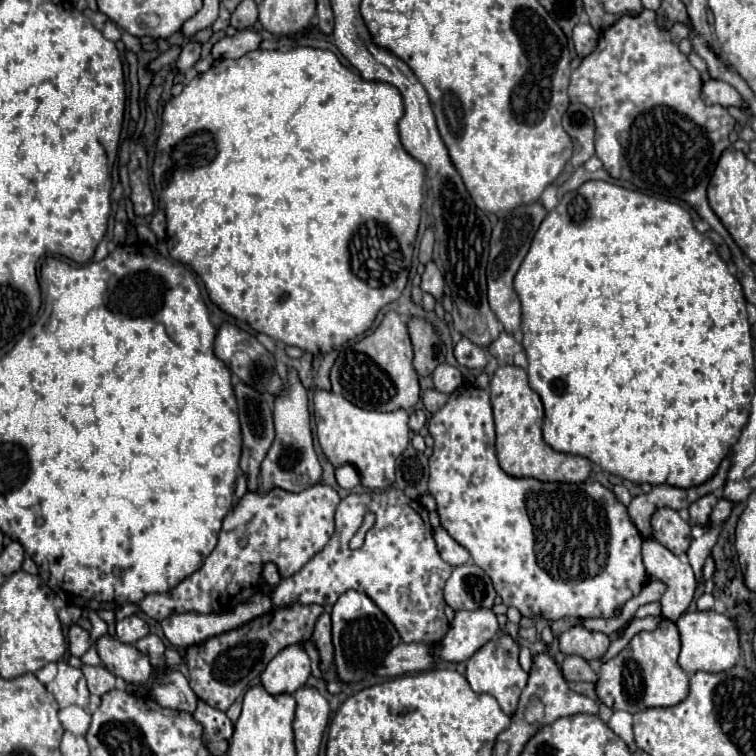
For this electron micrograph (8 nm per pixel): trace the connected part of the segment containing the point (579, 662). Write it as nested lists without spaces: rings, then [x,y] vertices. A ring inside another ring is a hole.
[[[568,655],[562,663],[562,675],[566,681],[596,681],[596,673],[592,671],[590,663],[578,655]]]

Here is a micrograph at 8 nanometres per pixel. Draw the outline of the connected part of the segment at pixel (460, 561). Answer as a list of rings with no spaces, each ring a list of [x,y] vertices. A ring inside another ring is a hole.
[[[438,527],[438,529],[434,531],[434,539],[436,539],[436,545],[438,545],[438,551],[440,551],[442,559],[444,559],[446,563],[450,563],[452,567],[464,565],[464,563],[470,561],[470,553],[468,553],[458,541],[454,541],[454,539],[448,535],[446,529]]]

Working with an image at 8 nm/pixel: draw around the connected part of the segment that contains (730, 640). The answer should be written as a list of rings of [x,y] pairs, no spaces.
[[[694,611],[684,613],[678,621],[678,631],[682,639],[682,651],[678,657],[678,665],[686,673],[706,671],[706,673],[722,673],[736,665],[740,657],[740,643],[738,643],[738,629],[734,619],[728,619],[716,611]]]

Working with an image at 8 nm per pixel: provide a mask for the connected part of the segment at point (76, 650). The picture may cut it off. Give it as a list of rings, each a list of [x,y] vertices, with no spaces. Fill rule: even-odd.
[[[72,625],[67,634],[68,651],[81,658],[90,648],[90,633],[79,625]]]

